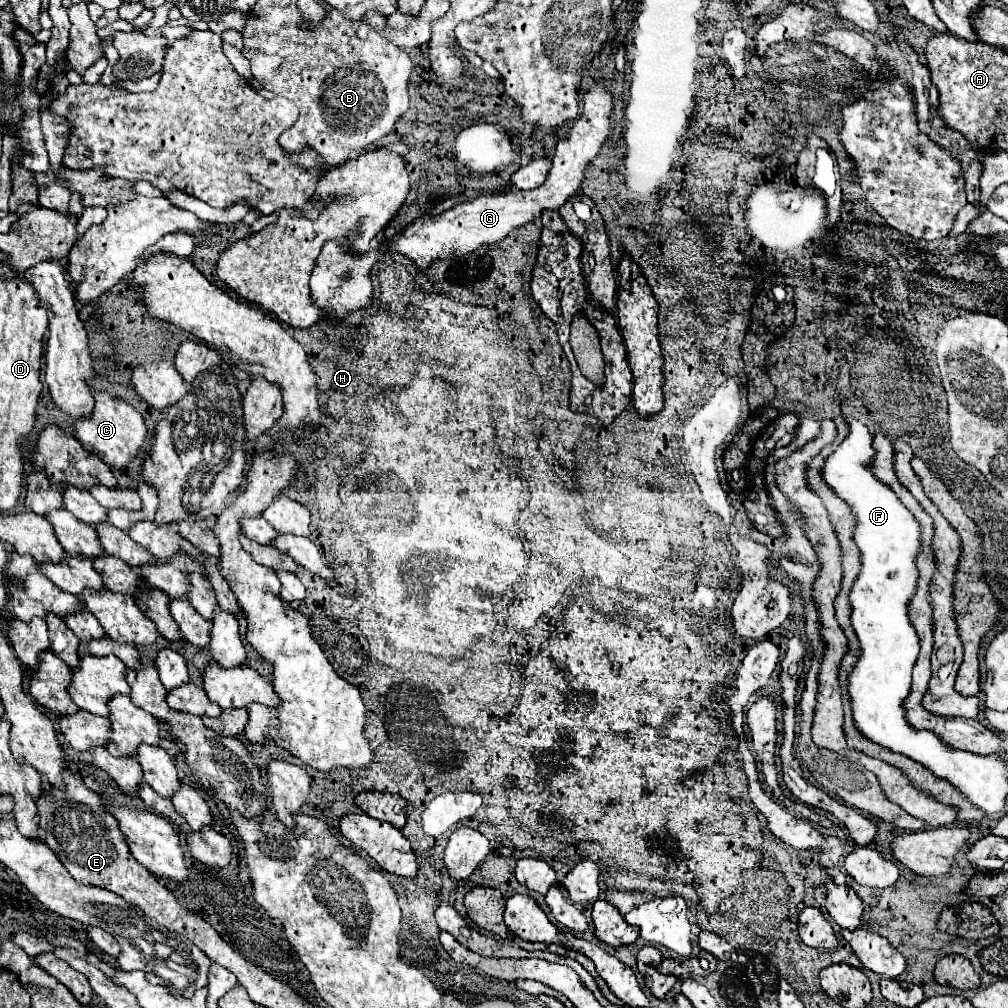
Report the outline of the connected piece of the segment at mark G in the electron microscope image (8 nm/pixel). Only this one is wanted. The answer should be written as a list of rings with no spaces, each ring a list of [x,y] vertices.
[[[603,77],[593,79],[591,89],[583,97],[583,113],[575,119],[565,139],[557,141],[553,167],[545,179],[545,183],[531,191],[511,189],[507,195],[479,197],[475,201],[461,203],[449,211],[443,211],[435,217],[427,217],[413,227],[407,227],[397,239],[387,239],[391,251],[407,253],[415,257],[417,263],[431,263],[439,257],[453,257],[463,253],[463,249],[477,249],[481,245],[489,245],[495,239],[503,239],[513,227],[519,227],[535,217],[541,217],[545,209],[557,211],[569,197],[573,197],[573,185],[581,185],[583,173],[589,163],[595,159],[595,153],[601,151],[603,143],[611,131],[611,113],[613,113],[613,93],[607,89],[607,81]]]

